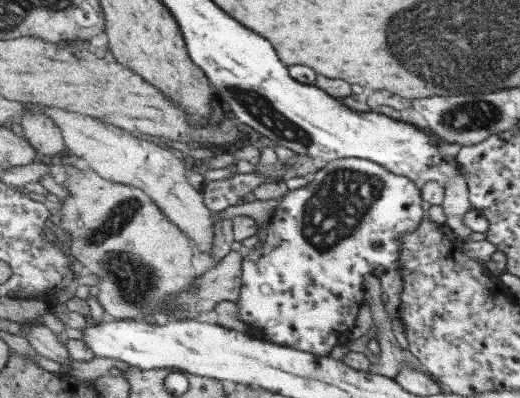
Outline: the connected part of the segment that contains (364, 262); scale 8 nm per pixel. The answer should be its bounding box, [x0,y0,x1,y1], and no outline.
[238,158,425,356]

